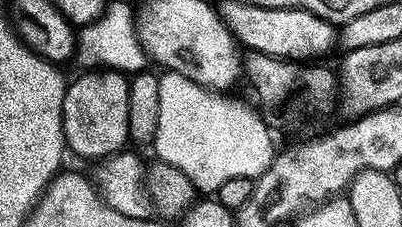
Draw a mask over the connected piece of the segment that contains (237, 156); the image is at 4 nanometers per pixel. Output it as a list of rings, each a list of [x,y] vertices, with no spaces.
[[[163,73],[159,77],[160,84],[160,112],[158,113],[158,127],[154,133],[152,149],[155,150],[157,161],[172,164],[172,168],[180,168],[188,180],[199,192],[216,192],[220,184],[236,176],[258,179],[265,172],[271,162],[272,149],[266,142],[258,142],[258,129],[263,129],[264,122],[257,118],[246,106],[226,98],[225,93],[209,90],[206,86],[188,80],[182,74]]]

